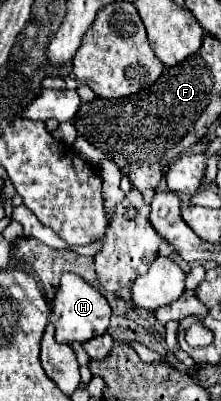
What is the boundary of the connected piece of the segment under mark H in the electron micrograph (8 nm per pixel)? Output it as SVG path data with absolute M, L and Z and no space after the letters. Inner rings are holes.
M62 275L58 293L52 301L52 313L50 313L50 323L54 325L54 337L58 343L84 343L90 341L98 335L104 335L108 329L110 321L110 305L106 297L92 285L84 283L78 275Z

